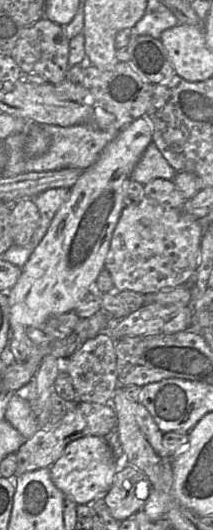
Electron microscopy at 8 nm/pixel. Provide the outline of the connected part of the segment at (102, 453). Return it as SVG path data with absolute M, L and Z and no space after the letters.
M89 435L71 441L61 457L50 467L50 474L65 498L89 506L99 494L106 493L113 486L121 463L122 460L113 452L106 437Z

